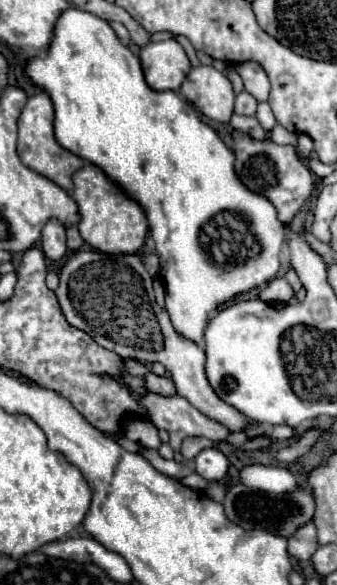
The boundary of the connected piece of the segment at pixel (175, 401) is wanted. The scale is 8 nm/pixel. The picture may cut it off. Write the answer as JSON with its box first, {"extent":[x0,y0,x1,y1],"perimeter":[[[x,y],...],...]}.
{"extent":[133,391,229,462],"perimeter":[[[147,391],[145,395],[140,396],[137,395],[137,393],[133,393],[133,396],[145,407],[148,412],[147,418],[154,423],[155,427],[168,432],[169,444],[175,452],[174,459],[179,462],[184,461],[180,447],[185,438],[203,435],[202,437],[219,443],[221,441],[227,441],[227,437],[229,437],[229,429],[227,429],[225,425],[221,425],[219,421],[213,421],[213,419],[203,415],[203,413],[197,411],[187,399],[183,399],[183,397],[179,397],[179,395],[175,395],[175,397],[163,397],[162,395]]]}

